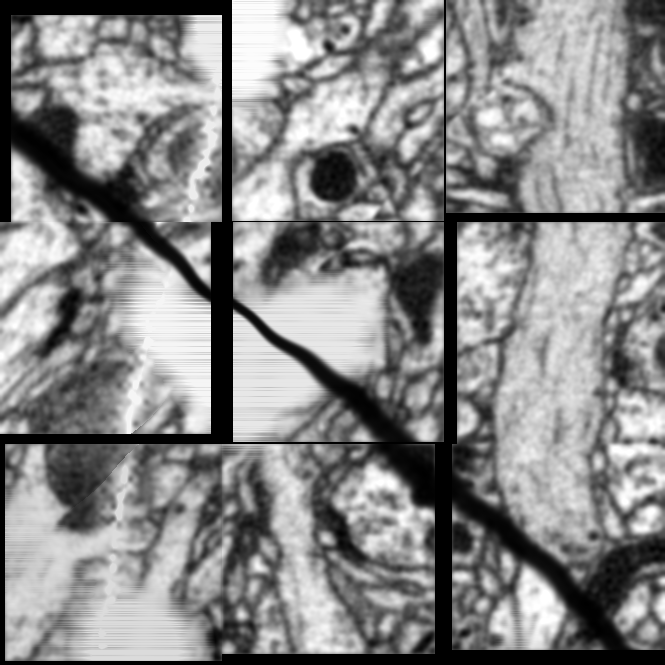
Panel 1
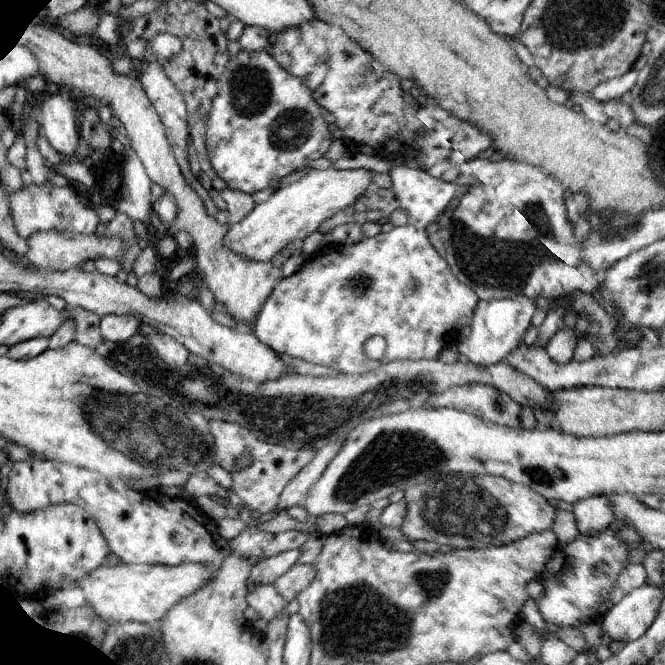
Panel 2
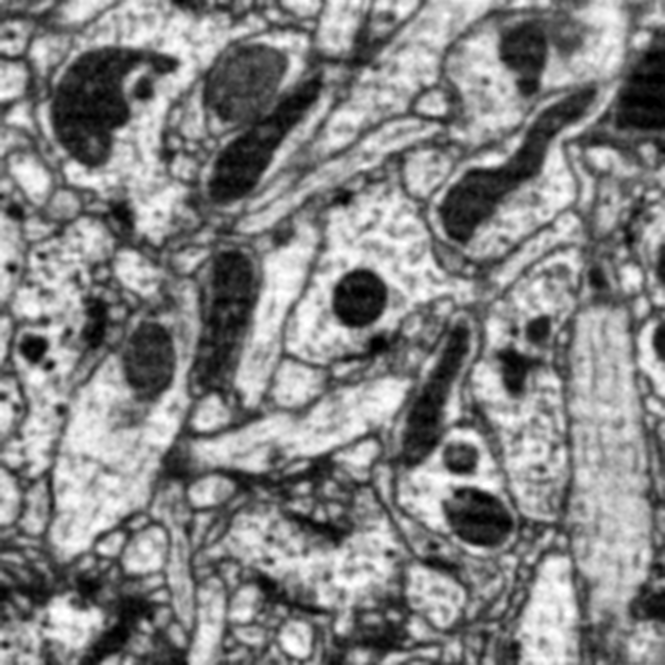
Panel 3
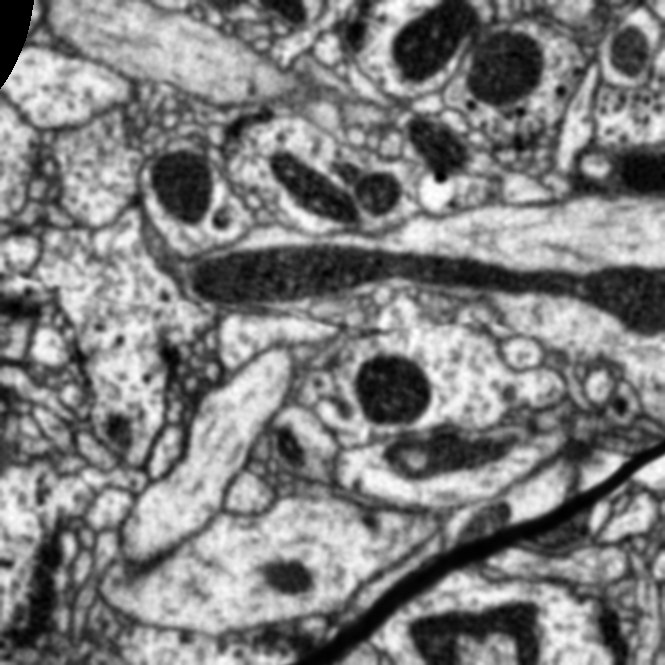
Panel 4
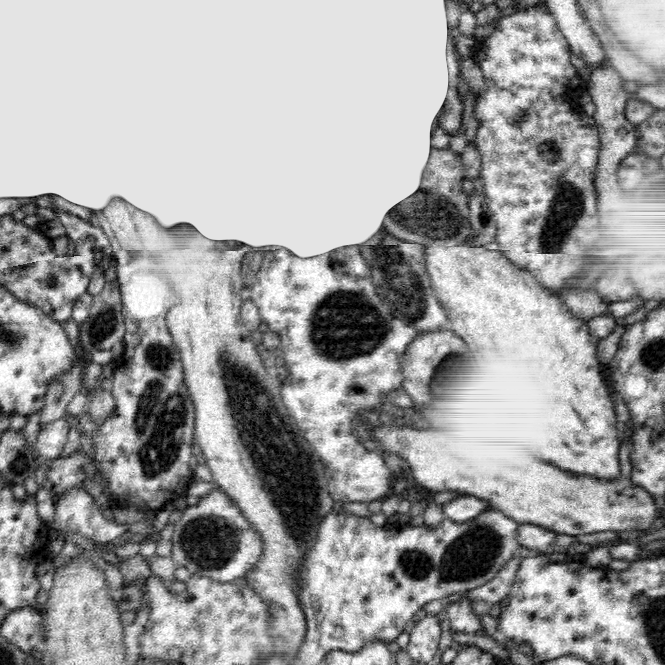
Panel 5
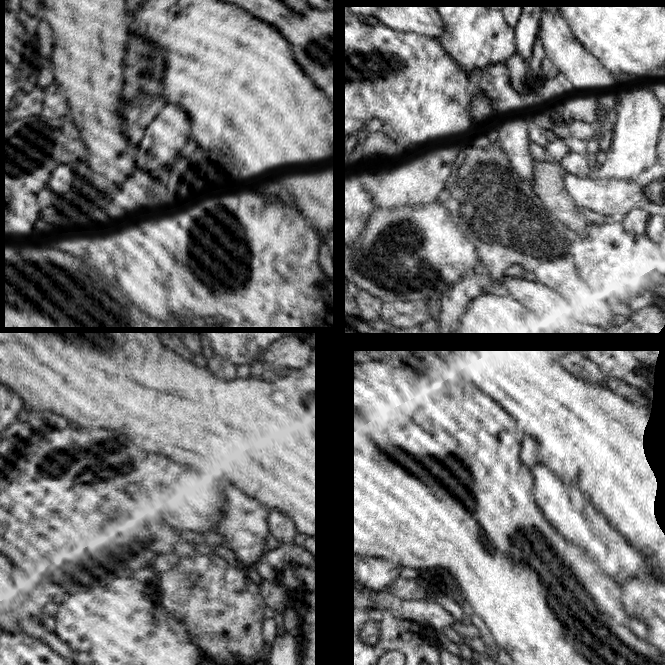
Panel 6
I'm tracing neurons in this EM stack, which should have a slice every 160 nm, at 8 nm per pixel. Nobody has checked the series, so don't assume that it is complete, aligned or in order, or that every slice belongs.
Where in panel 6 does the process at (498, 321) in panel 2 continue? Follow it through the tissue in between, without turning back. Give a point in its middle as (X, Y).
(291, 352)

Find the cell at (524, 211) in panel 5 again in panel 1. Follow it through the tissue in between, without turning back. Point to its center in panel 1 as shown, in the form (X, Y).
(99, 107)

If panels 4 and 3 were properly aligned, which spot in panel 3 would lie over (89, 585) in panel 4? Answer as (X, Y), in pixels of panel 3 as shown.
(79, 533)

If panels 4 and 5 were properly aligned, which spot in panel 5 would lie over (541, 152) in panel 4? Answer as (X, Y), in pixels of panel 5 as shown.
(48, 209)

